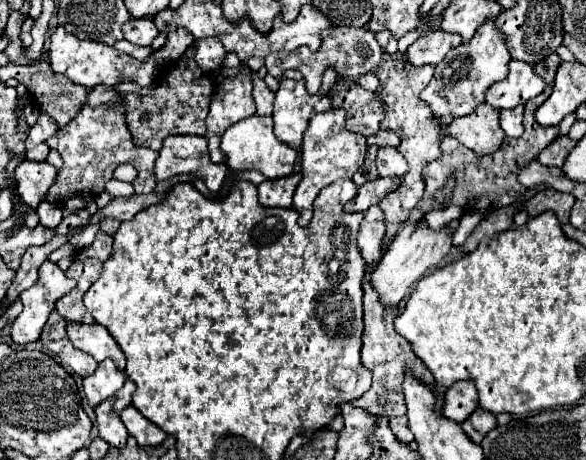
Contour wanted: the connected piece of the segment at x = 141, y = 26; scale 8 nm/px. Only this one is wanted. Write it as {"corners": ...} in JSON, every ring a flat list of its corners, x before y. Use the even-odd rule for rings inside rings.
{"corners":[[129,18,121,26,121,30,123,30,125,40,129,40,135,46,151,46,155,36,159,34,151,18]]}

